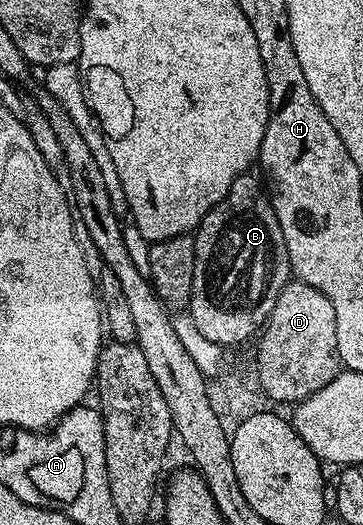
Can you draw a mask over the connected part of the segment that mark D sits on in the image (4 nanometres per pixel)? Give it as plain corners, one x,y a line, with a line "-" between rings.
292,278
287,281
258,340
259,354
255,358
255,368
259,371
258,387
268,401
276,400
279,404
294,406
323,386
328,386
341,371
337,350
337,314
333,314
333,302
329,302
321,290
313,290
313,286
300,280

